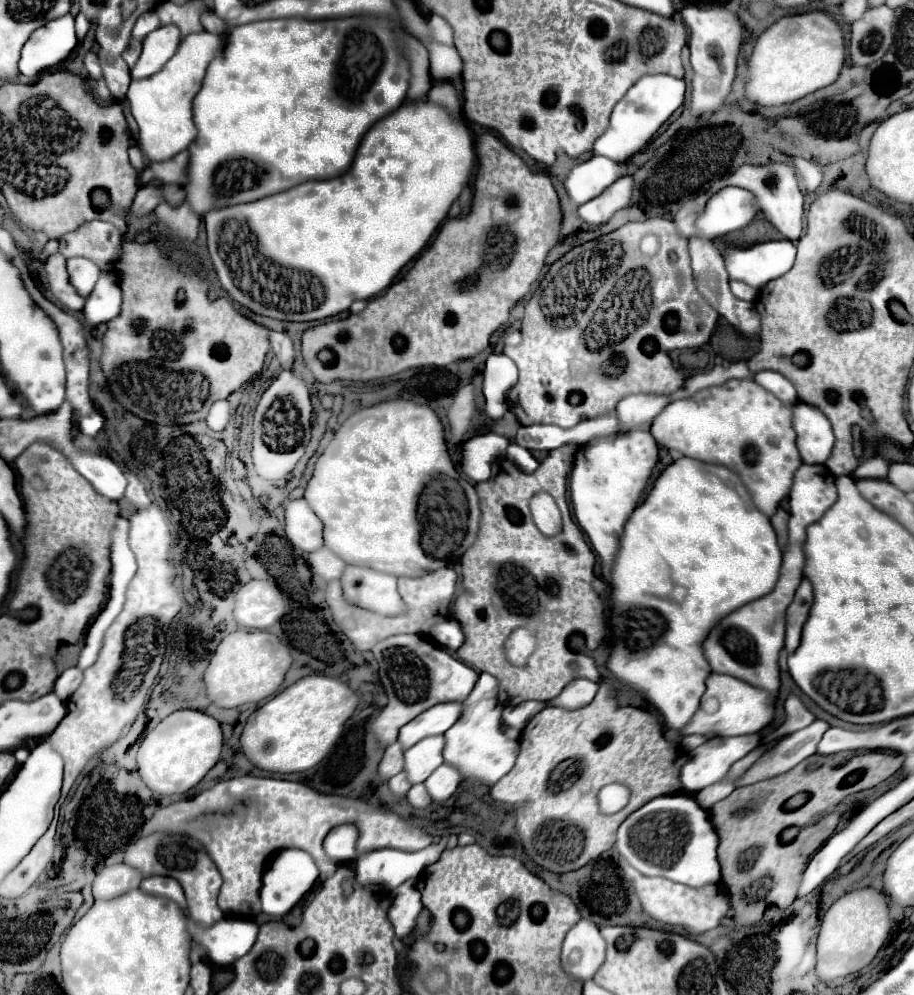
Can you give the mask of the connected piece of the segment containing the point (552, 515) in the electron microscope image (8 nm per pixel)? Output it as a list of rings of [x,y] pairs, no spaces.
[[[537,493],[531,499],[531,515],[543,535],[557,535],[561,531],[561,511],[551,495]]]

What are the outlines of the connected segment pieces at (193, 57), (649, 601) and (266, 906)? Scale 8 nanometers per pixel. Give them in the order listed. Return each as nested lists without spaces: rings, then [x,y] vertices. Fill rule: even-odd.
[[[211,33],[187,35],[175,55],[165,63],[165,67],[139,81],[131,81],[127,91],[127,101],[131,105],[131,115],[139,125],[139,145],[149,161],[165,161],[187,149],[191,139],[195,139],[195,125],[191,119],[191,101],[201,89],[201,81],[209,61],[219,51],[221,39]]]
[[[681,457],[669,465],[655,481],[647,499],[637,507],[623,529],[619,555],[611,569],[611,653],[607,671],[627,687],[639,693],[665,719],[667,729],[683,729],[699,707],[705,691],[705,679],[711,667],[703,655],[701,643],[711,627],[751,599],[767,595],[777,583],[781,551],[769,519],[755,509],[739,477],[721,465]]]
[[[295,849],[275,851],[271,856],[276,854],[265,875],[261,875],[263,913],[271,917],[285,915],[309,891],[309,871],[313,871],[305,867],[311,865],[311,859],[305,861],[305,855],[295,859]]]

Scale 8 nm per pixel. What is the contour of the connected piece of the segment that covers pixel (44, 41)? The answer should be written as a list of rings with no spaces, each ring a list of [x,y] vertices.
[[[67,13],[39,27],[21,51],[19,71],[25,77],[37,77],[41,71],[57,67],[75,49],[77,37],[73,27],[73,15]]]

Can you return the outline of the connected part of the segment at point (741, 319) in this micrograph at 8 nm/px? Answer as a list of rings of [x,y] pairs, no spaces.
[[[689,239],[689,253],[691,253],[691,267],[693,267],[693,279],[697,285],[697,291],[705,297],[707,303],[711,303],[711,307],[715,307],[715,311],[719,315],[723,315],[741,335],[745,337],[757,337],[759,333],[759,313],[757,309],[749,307],[747,301],[737,299],[731,289],[729,289],[729,277],[723,265],[723,255],[717,251],[717,247],[711,241],[705,239]]]

